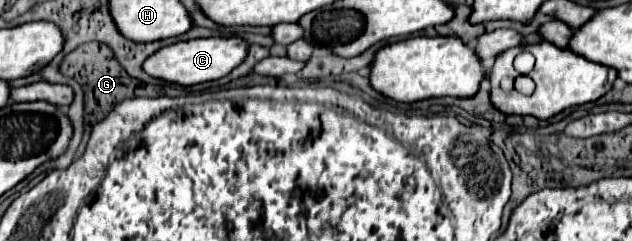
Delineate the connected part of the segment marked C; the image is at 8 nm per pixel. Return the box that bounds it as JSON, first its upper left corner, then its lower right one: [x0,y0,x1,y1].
[144,37,250,87]

